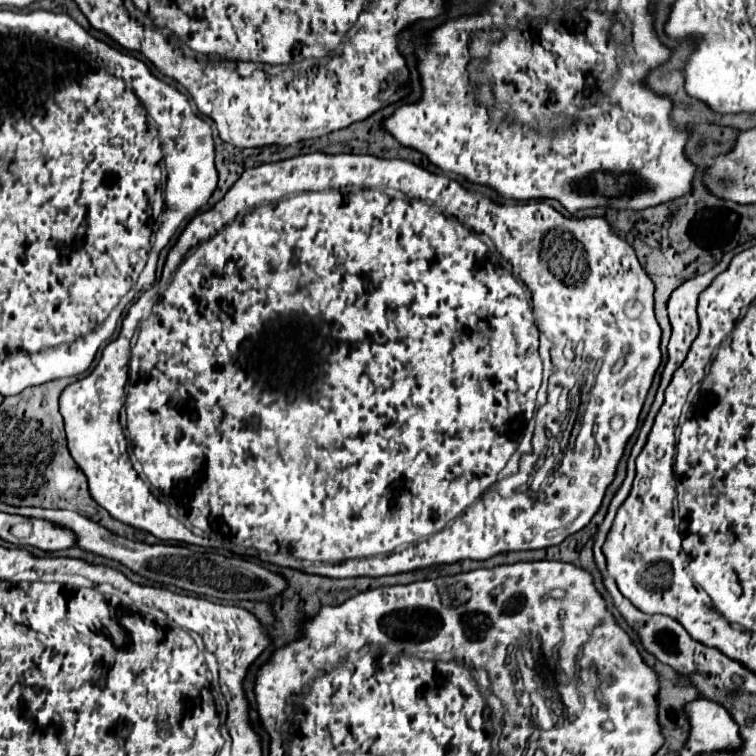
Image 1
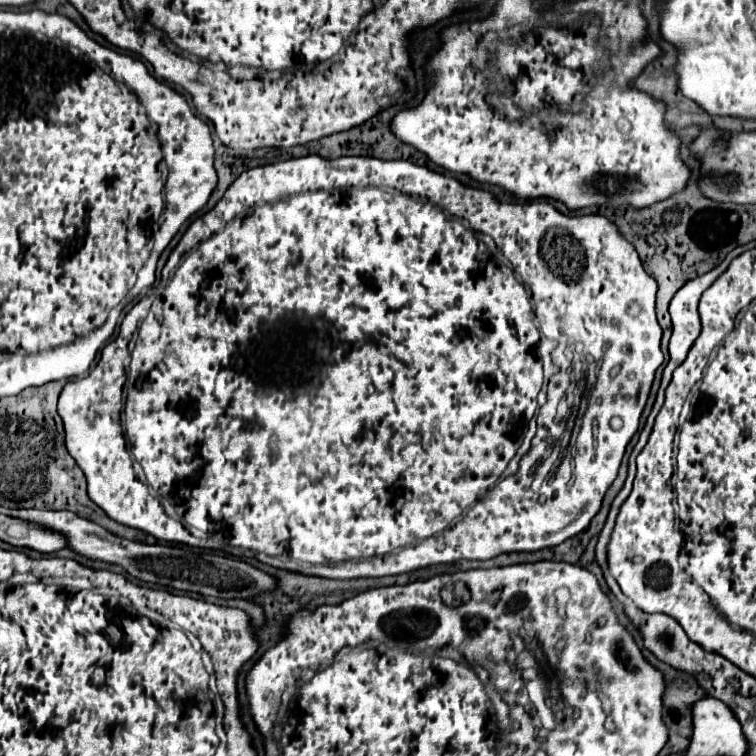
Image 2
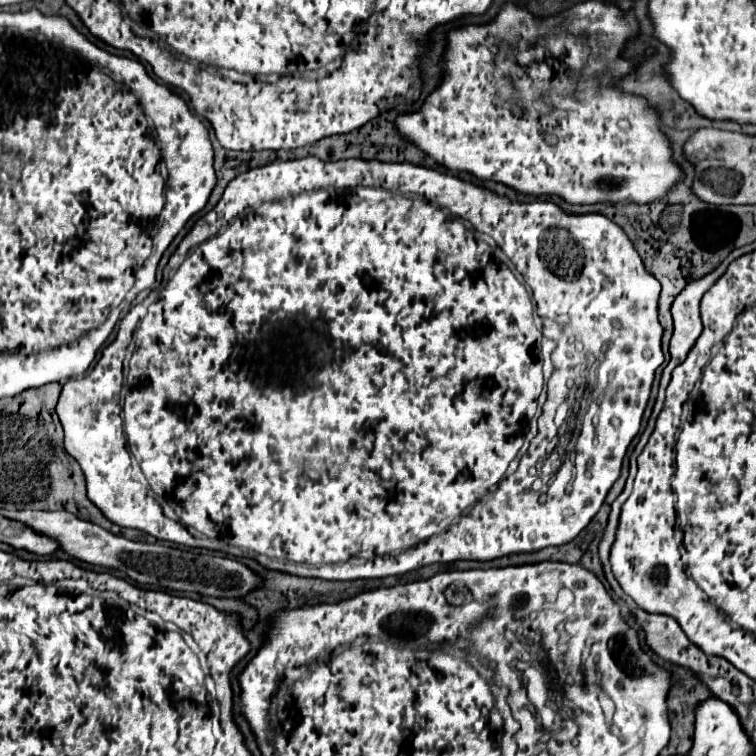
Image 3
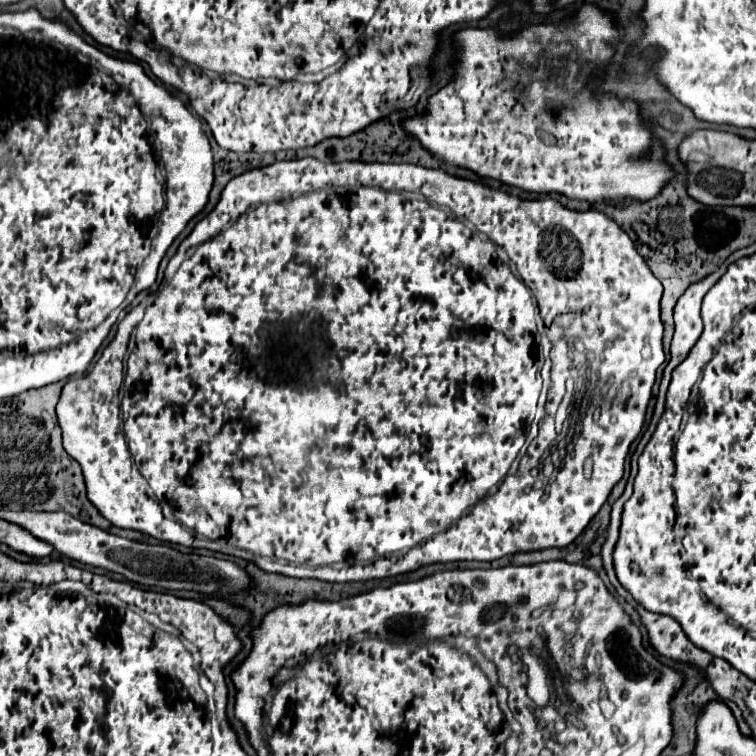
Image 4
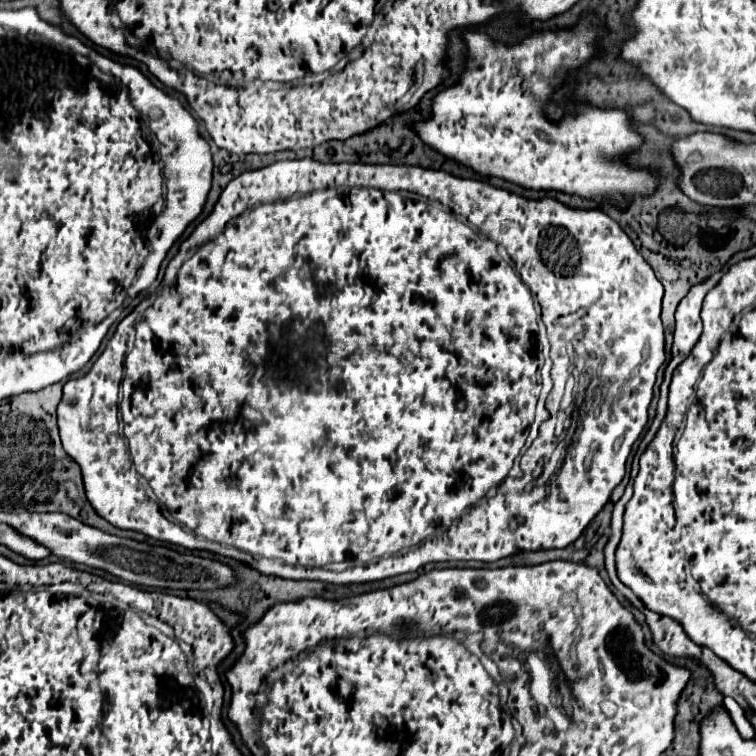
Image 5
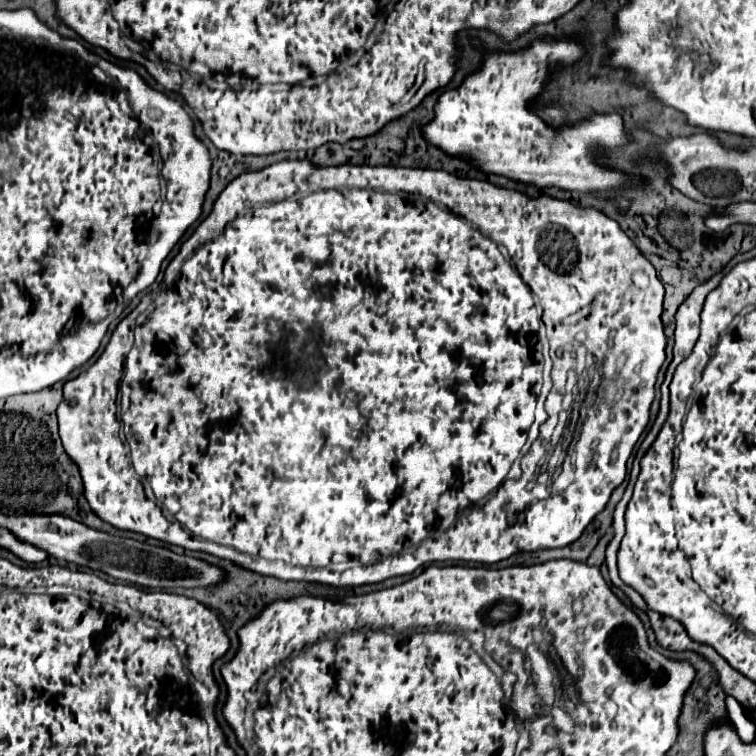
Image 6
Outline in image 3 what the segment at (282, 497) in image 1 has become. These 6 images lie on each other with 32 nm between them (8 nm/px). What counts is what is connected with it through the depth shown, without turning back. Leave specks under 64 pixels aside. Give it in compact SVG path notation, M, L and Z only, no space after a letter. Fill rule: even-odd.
M308 156L308 158L300 158L300 160L286 160L286 162L274 162L274 164L268 164L268 166L262 166L262 168L254 168L254 170L248 170L248 172L244 172L244 174L240 174L240 176L236 176L236 178L234 178L234 180L232 180L232 182L230 182L230 184L228 184L228 186L226 186L226 190L224 190L224 194L222 194L222 198L220 198L220 202L218 202L218 204L216 204L216 208L214 208L214 210L212 210L212 212L208 212L208 214L206 214L206 216L204 216L204 218L200 218L200 220L198 220L198 222L196 222L196 224L194 224L194 226L192 226L192 230L190 230L190 232L188 232L188 234L186 234L186 236L184 236L184 240L182 240L182 242L180 242L180 246L178 246L178 248L176 248L176 252L174 252L174 253L173 253L173 254L172 254L172 255L171 255L171 257L170 257L170 259L169 259L169 261L168 261L168 264L167 264L167 266L166 266L166 267L165 267L165 269L164 269L164 271L163 271L163 280L162 280L162 285L163 285L163 286L165 286L165 285L166 285L166 286L165 286L165 287L164 287L164 288L162 288L162 292L160 292L160 294L158 294L158 300L156 300L156 302L154 302L154 304L152 304L152 306L150 306L150 308L148 308L148 314L147 314L147 312L141 312L141 311L142 311L142 309L141 309L141 306L140 306L140 304L137 304L137 305L136 305L136 306L134 306L134 307L132 307L132 308L131 308L131 310L130 310L130 311L129 311L129 312L128 312L128 314L126 314L126 316L124 316L124 320L122 320L122 322L120 322L120 326L118 326L118 334L116 334L116 338L114 338L114 342L110 342L110 344L108 344L108 346L106 346L106 348L104 348L104 350L102 350L102 356L100 356L100 360L98 360L98 362L96 362L96 366L94 366L94 370L92 370L92 372L90 372L90 374L88 374L88 376L86 376L86 378L72 378L72 380L68 380L68 382L66 382L66 384L64 384L64 388L62 388L62 394L60 394L60 400L58 400L58 406L56 406L56 414L58 414L58 418L60 418L60 424L62 424L62 428L64 428L64 448L66 448L66 452L68 452L68 454L70 454L70 456L72 456L72 458L74 458L74 460L76 460L76 462L78 462L78 464L80 464L80 468L82 468L82 472L84 472L84 476L86 476L86 486L88 486L88 498L90 498L90 500L92 500L92 502L94 502L94 504L96 504L96 506L98 506L98 508L100 508L100 510L102 510L102 514L104 514L104 516L106 516L106 518L108 518L108 520L112 520L112 522L114 522L114 524L118 524L118 526L122 526L122 528L136 528L136 530L142 530L142 532L146 532L146 534L150 534L150 536L154 536L154 538L158 538L158 540L166 540L166 542L174 542L174 544L182 544L182 546L190 546L190 548L208 548L208 550L220 550L220 552L223 552L223 553L224 553L224 554L227 554L227 555L229 555L229 554L230 554L230 555L231 555L231 556L233 556L233 557L235 557L235 558L237 558L237 557L238 557L238 558L243 558L243 557L246 557L246 558L254 558L254 560L256 560L256 562L258 562L258 563L259 563L259 564L261 564L261 565L262 565L262 566L264 566L264 568L270 568L270 570L278 570L278 572L286 572L286 574L292 574L292 576L312 576L312 578L324 578L324 580L368 580L368 578L386 578L386 576L398 576L398 574L406 574L406 572L412 572L412 570L416 570L416 568L420 568L420 566L426 566L426 564L436 564L436 562L442 562L442 564L448 564L448 562L456 562L456 560L494 560L494 558L500 558L500 556L508 556L508 554L516 554L516 552L536 552L536 550L542 550L542 548L548 548L548 546L562 546L562 544L568 544L568 542L570 542L570 540L574 540L574 538L576 538L576 536L578 536L578 534L580 534L580 532L582 532L582 530L584 530L584 528L586 528L586 526L588 526L588 522L590 522L590 520L592 520L592 518L594 518L594 516L596 516L596 512L598 512L598 510L600 510L600 506L602 506L602 502L604 502L604 498L606 498L606 494L608 494L608 490L610 490L610 488L612 488L612 484L614 484L614 482L616 482L616 480L618 480L618 478L620 478L620 470L622 470L622 460L624 460L624 456L626 456L626 450L628 450L628 446L630 446L630 442L632 442L632 440L634 440L634 436L636 436L636 434L638 434L638 432L640 432L640 422L642 422L642 414L644 414L644 408L646 408L646 404L648 404L648 398L650 398L650 388L652 388L652 382L654 382L654 372L656 372L656 368L658 368L658 366L660 366L660 364L662 364L662 362L664 362L664 354L662 354L662 346L660 346L660 340L662 340L662 326L660 326L660 322L658 322L658 296L660 296L660 288L662 288L662 286L660 286L660 282L658 282L658 280L656 280L656 278L654 278L654 276L652 276L652 274L650 274L650 272L648 272L648 270L646 270L646 266L644 266L644 262L642 262L642 258L640 258L640 256L638 256L638 252L636 252L636 248L634 248L634 244L632 244L632 242L630 242L630 238L628 238L628 236L626 236L626 234L624 234L624 230L622 230L622 228L620 228L620 226L618 226L618 224L614 224L614 222L612 222L612 220L610 220L610 218L606 218L606 216L604 216L604 214L596 214L596 212L590 212L590 214L570 214L570 212L564 212L564 210L562 210L562 208L560 208L560 206L556 206L556 204L554 204L554 202L550 202L550 200L532 200L532 202L518 202L518 200L508 200L508 198L506 198L506 196L500 196L500 194L496 194L496 192L490 192L490 190L486 190L486 188L482 188L482 186L476 186L476 184L472 184L472 182L464 182L464 180L460 180L460 178L454 178L454 176L448 176L448 174L444 174L444 172L440 172L440 170L430 170L430 168L424 168L424 166L416 166L416 164L408 164L408 162L402 162L402 164L392 164L392 162L378 162L378 160L372 160L372 162L366 162L366 160L340 160L340 162L322 162L322 160L318 160L318 158L314 158L314 156ZM482 234L484 234L484 236L490 236L490 238L492 238L492 240L494 240L494 242L496 242L496 244L498 244L498 248L500 248L500 250L504 250L504 254L506 254L506 256L508 256L508 258L510 258L510 262L512 262L512 264L514 264L514 266L516 266L516 270L518 270L518 274L520 274L520 276L522 276L522 280L524 280L524 284L522 284L522 282L520 282L520 280L518 280L518 278L516 278L516 276L514 276L514 272L512 272L512 270L510 270L510 268L508 268L508 264L504 264L504 262L502 262L502 260L500 260L500 258L498 258L498 256L496 256L496 252L492 252L492 246L490 246L490 244L488 244L488 242L484 242L484 236L482 236ZM177 267L178 267L178 270L176 270L176 274L174 274L174 276L172 276L172 280L170 280L170 282L168 282L168 281L169 281L169 274L168 274L168 273L169 273L169 271L170 271L170 269L171 269L171 268L174 268L174 269L176 269L176 268L177 268ZM526 286L528 286L528 288L530 288L530 290L532 290L532 296L533 296L533 300L534 300L534 303L535 303L535 306L537 306L537 307L536 307L536 313L537 313L537 315L535 315L535 317L534 317L534 306L532 306L532 298L530 298L530 292L528 292L528 290L526 290ZM566 314L570 314L570 316L572 316L572 322L574 322L574 326L572 326L572 324L570 324L570 322L568 322L568 324L564 324L564 320L562 320L562 318L566 318ZM534 318L535 318L535 323L542 323L542 324L544 324L544 336L546 336L546 337L542 337L542 340L541 340L541 343L540 343L540 346L539 346L539 347L540 347L540 350L541 350L541 354L542 354L542 358L543 358L543 377L544 377L544 386L543 386L543 389L542 389L542 360L540 360L540 352L538 352L538 334L540 334L540 330L538 330L538 328L536 328L536 324L534 324ZM135 330L136 330L136 350L134 350L134 354L132 354L132 358L130 358L130 370L128 370L128 376L126 376L126 396L124 396L124 406L122 406L122 400L121 400L121 396L120 396L120 394L121 394L121 389L122 389L122 387L123 387L123 383L124 383L124 376L123 376L123 364L124 364L124 358L126 358L126 350L128 350L128 344L130 344L130 342L131 342L131 340L132 340L132 338L133 338L133 334L134 334L134 332L135 332ZM574 338L576 338L576 340L580 340L580 342L582 342L582 344L584 344L584 352L586 352L586 354L588 354L588 356L592 356L592 358L590 358L590 360L588 360L588 362L590 362L590 364L588 364L588 368L594 368L594 370L590 370L590 372L596 372L596 386L594 386L594 390L592 390L592 394L590 394L590 406L588 406L588 412L586 412L586 416L584 416L584 420L582 420L582 432L580 432L580 436L578 436L578 440L590 440L590 448L578 448L578 446L574 446L574 448L570 448L570 450L568 450L568 452L566 452L566 458L564 458L564 462L562 462L562 466L560 466L560 470L558 470L558 472L556 472L556 476L554 476L554 480L552 480L552 482L550 482L550 484L546 484L546 486L544 486L544 488L542 488L542 490L540 490L540 492L534 492L534 490L516 490L516 496L510 496L510 500L514 500L514 498L516 498L516 508L508 508L508 506L498 506L498 502L496 502L496 498L494 498L494 490L488 490L488 488L494 488L494 486L496 486L496 484L498 484L498 482L500 482L500 480L502 480L502 478L504 478L504 474L505 474L505 476L508 476L508 475L511 475L511 474L513 474L513 473L514 473L514 474L516 474L516 472L518 472L518 468L520 468L520 466L534 466L534 468L536 468L536 458L524 458L524 456L536 456L536 440L550 440L550 442L551 442L551 441L552 441L552 440L553 440L553 441L554 441L554 440L555 440L555 439L556 439L556 436L557 436L557 439L558 439L558 438L559 438L559 437L560 437L560 436L562 436L562 435L564 435L564 434L565 434L565 433L567 433L567 432L568 432L568 431L569 431L569 429L568 429L568 426L567 426L567 423L564 423L564 424L563 424L563 425L562 425L562 426L561 426L561 427L557 427L557 426L556 426L556 425L555 425L555 423L554 423L554 417L555 417L555 414L556 414L556 410L557 410L557 408L558 408L558 406L559 406L559 405L560 405L560 404L561 404L561 403L562 403L562 402L563 402L563 401L564 401L564 400L565 400L565 397L566 397L566 395L567 395L567 393L568 393L568 387L567 387L567 385L566 385L566 383L567 383L567 380L568 380L568 377L569 377L569 372L570 372L570 368L572 368L572 360L570 360L570 356L568 356L568 348L570 348L570 344L572 344L572 342L574 342ZM536 400L538 400L538 406L539 406L539 408L542 408L542 406L543 406L543 408L542 408L542 415L541 415L541 416L540 416L540 417L539 417L539 419L538 419L538 425L537 425L537 421L536 421L536 420L535 420L535 419L532 419L532 418L534 418L534 414L536 414ZM156 498L166 498L166 500L168 500L168 498L170 498L170 502L176 502L176 504L178 504L178 506L176 506L176 508L180 508L180 510L176 510L176 514L178 514L178 520L172 520L172 518L168 518L168 516L166 516L166 514L164 514L164 512L162 512L162 506L160 506L160 502L158 502L158 500L156 500Z

